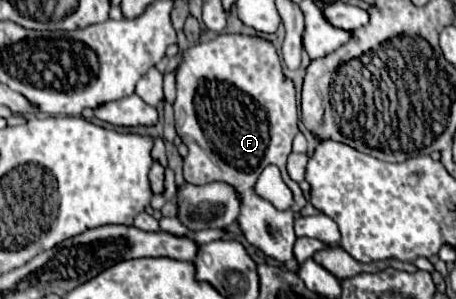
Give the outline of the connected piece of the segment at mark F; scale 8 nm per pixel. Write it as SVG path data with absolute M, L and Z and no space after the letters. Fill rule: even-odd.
M219 34L209 42L189 46L181 52L175 74L177 100L175 120L177 134L189 148L183 162L185 180L189 184L225 182L237 190L241 212L239 228L249 244L265 256L281 262L289 272L297 274L299 262L293 258L295 214L307 204L299 184L287 174L287 156L297 128L295 84L281 70L281 60L271 42L259 36ZM275 164L285 184L293 190L295 204L281 212L271 202L255 194L255 182L265 166Z

